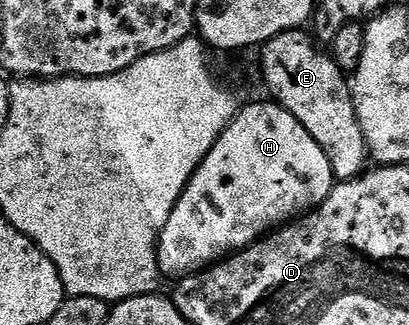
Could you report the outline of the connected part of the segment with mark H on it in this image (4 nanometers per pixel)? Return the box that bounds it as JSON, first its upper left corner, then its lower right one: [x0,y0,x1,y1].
[159,100,337,279]

